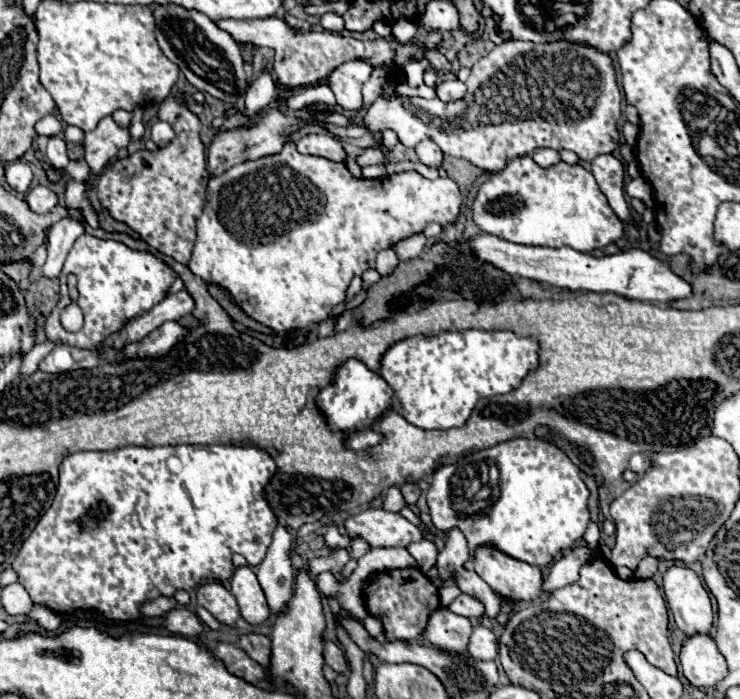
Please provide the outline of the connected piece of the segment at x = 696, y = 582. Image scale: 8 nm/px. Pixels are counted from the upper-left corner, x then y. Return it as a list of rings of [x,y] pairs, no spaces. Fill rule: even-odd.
[[[674,565],[664,575],[664,595],[674,615],[678,629],[692,637],[692,633],[710,633],[712,605],[700,577],[682,565]]]

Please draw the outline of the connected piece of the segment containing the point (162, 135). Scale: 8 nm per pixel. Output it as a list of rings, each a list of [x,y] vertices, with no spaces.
[[[156,121],[152,125],[152,141],[158,145],[158,147],[164,147],[168,145],[172,139],[176,137],[172,125],[168,125],[166,121]]]

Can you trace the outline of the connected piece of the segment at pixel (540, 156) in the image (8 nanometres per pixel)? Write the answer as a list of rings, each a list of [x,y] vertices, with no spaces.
[[[538,149],[538,151],[534,151],[532,159],[534,159],[540,167],[544,167],[544,169],[560,163],[560,155],[558,155],[554,149]]]

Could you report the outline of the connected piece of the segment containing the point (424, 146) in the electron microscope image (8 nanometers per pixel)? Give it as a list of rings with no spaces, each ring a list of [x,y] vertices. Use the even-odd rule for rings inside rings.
[[[420,141],[420,145],[416,145],[416,155],[424,165],[430,167],[440,167],[442,163],[442,151],[434,141]]]

